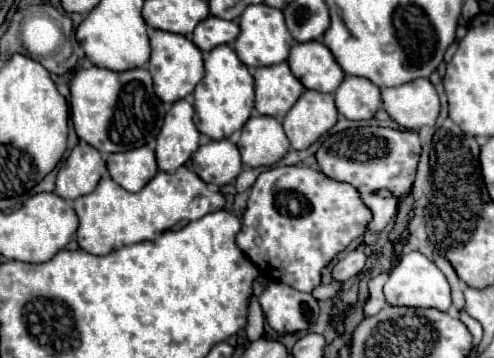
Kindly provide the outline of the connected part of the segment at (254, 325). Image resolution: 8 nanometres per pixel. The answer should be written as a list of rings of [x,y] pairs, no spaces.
[[[251,297],[251,301],[249,301],[249,323],[247,323],[245,331],[247,331],[249,341],[261,339],[265,335],[265,315],[261,311],[257,297]]]

